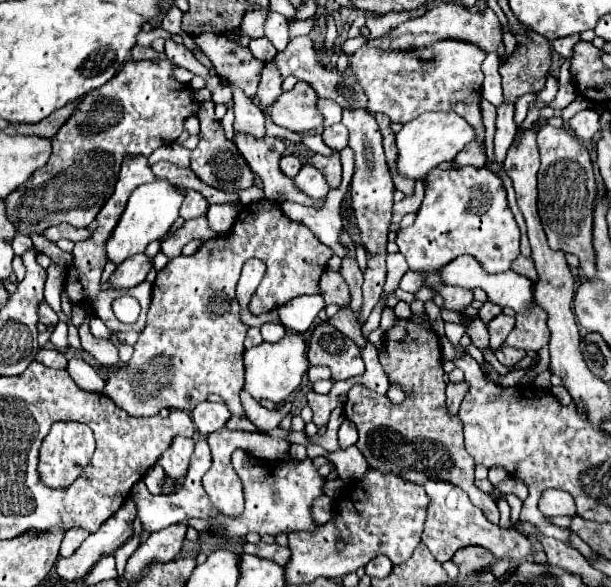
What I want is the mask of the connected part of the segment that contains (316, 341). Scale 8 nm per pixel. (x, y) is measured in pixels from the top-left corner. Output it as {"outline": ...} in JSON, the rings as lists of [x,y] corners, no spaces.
{"outline":[[[320,325],[312,331],[308,359],[310,365],[330,367],[334,381],[344,381],[362,375],[364,371],[360,347],[352,339],[346,339],[332,325]]]}

